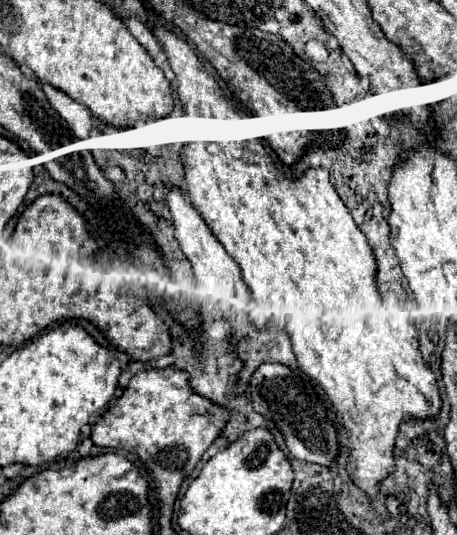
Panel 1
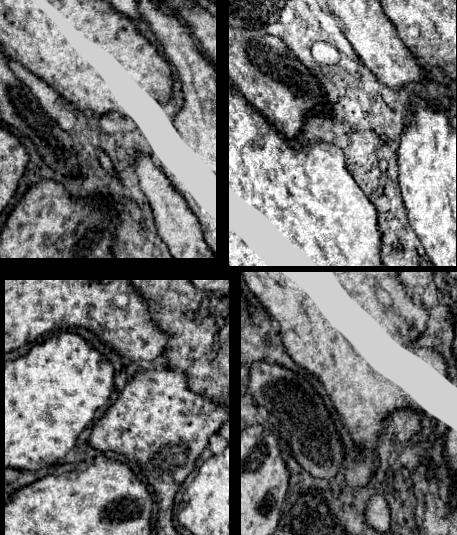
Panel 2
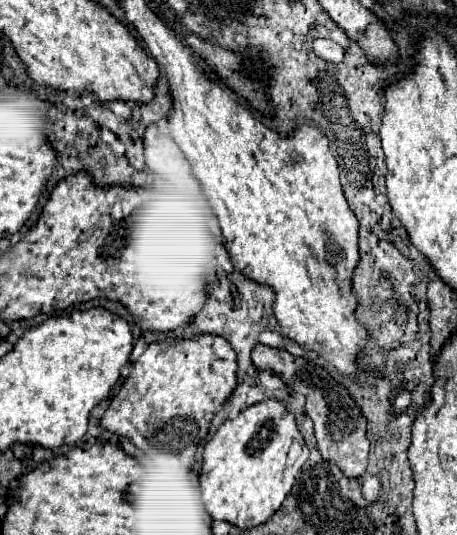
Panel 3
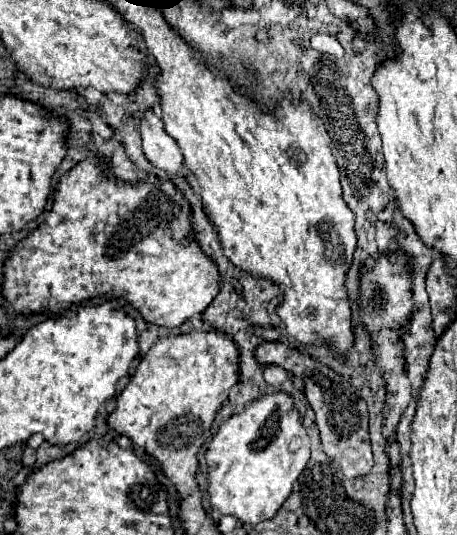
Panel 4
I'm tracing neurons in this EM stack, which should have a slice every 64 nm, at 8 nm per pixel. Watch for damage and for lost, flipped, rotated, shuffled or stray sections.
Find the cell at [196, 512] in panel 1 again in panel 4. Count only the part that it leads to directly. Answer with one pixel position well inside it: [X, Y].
[258, 455]

